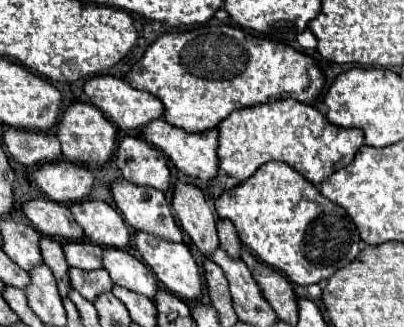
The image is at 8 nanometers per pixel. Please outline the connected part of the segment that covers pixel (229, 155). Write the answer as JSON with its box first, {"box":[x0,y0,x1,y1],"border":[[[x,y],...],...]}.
{"box":[218,98,364,186],"border":[[[288,98],[288,100],[274,100],[274,102],[266,102],[266,104],[258,104],[258,106],[236,110],[226,120],[222,120],[218,128],[220,128],[220,140],[218,140],[220,142],[220,148],[218,148],[220,170],[224,170],[228,176],[236,178],[238,182],[248,180],[262,164],[266,164],[270,160],[278,160],[278,162],[284,162],[284,164],[292,166],[306,180],[310,180],[312,184],[318,186],[330,174],[334,174],[334,170],[340,170],[346,164],[350,164],[350,160],[354,160],[356,152],[364,146],[364,132],[362,130],[350,130],[350,128],[334,126],[314,106],[296,102],[292,98]]]}

